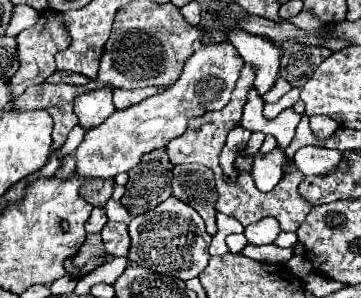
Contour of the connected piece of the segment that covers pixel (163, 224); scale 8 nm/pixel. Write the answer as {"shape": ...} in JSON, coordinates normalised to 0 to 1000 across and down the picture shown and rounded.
{"shape":[[[463,664],[446,678],[429,705],[413,705],[402,718],[385,718],[363,738],[363,718],[341,705],[341,691],[319,671],[302,671],[291,691],[302,738],[330,738],[341,752],[357,752],[357,792],[363,792],[363,832],[357,832],[357,879],[385,886],[407,906],[485,926],[501,940],[524,940],[557,919],[557,906],[579,879],[579,785],[568,772],[562,732],[512,678],[490,664]]]}

